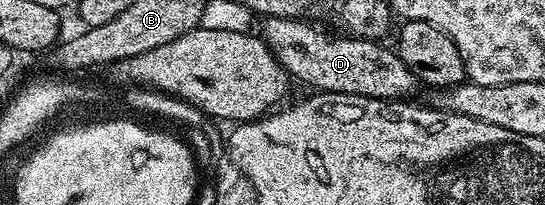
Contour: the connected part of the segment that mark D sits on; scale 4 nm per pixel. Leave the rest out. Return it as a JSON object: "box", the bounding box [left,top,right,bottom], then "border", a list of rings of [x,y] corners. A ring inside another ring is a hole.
{"box":[261,17,417,101],"border":[[[263,17],[261,23],[263,23],[261,36],[268,47],[275,52],[275,58],[283,64],[284,69],[294,80],[296,77],[297,80],[312,85],[310,87],[312,90],[325,93],[352,93],[362,97],[376,97],[382,101],[398,101],[410,98],[412,96],[410,93],[417,88],[413,71],[405,67],[398,52],[394,48],[386,49],[379,41],[365,41],[361,37],[350,35],[334,37],[333,34],[318,29],[315,26],[318,24],[298,17]]]}

